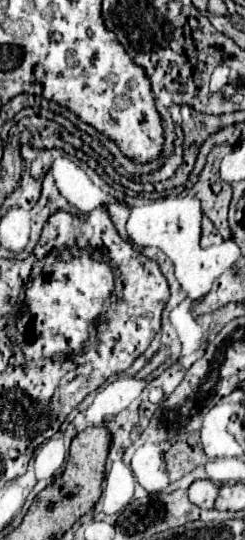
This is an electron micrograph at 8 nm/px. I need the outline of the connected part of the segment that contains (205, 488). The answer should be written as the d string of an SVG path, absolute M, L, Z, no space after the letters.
M194 481L188 489L190 501L202 509L212 509L214 501L218 497L218 485L212 481Z

